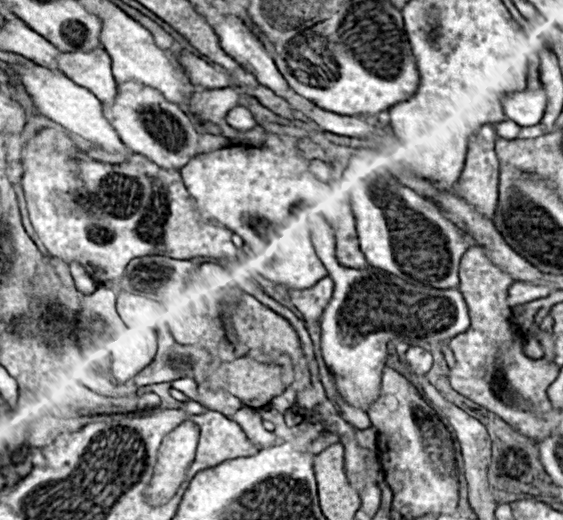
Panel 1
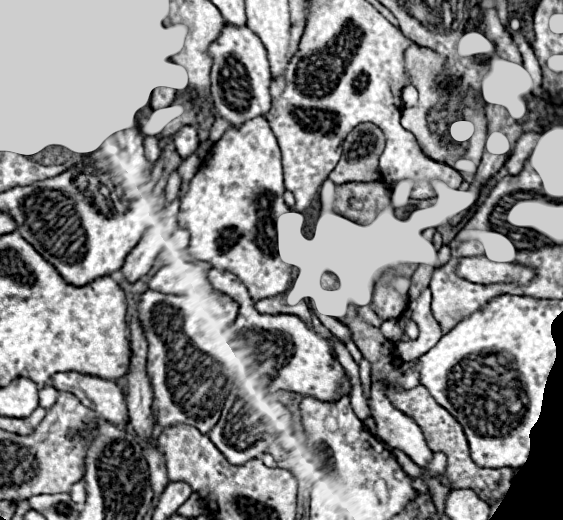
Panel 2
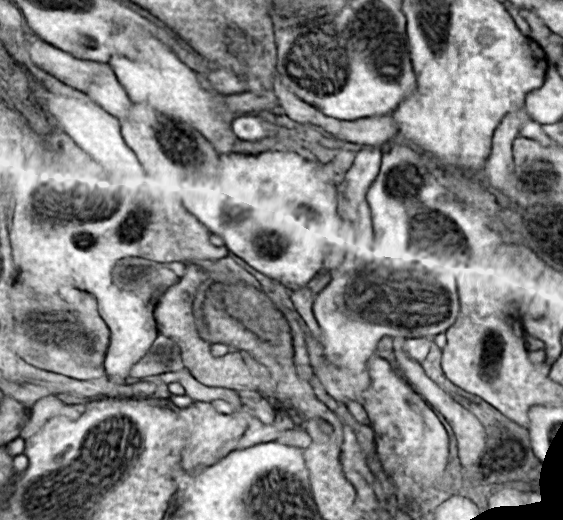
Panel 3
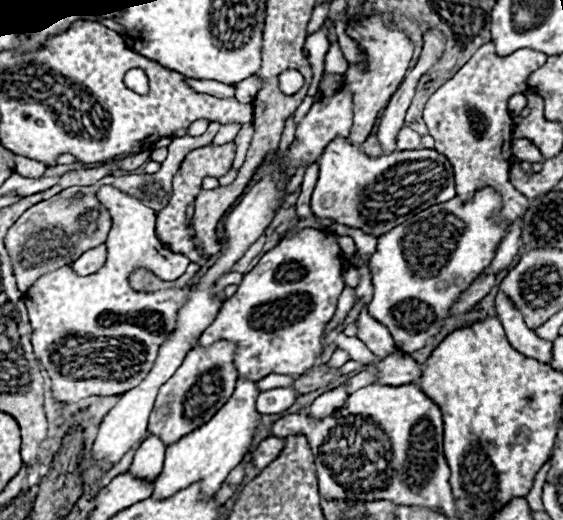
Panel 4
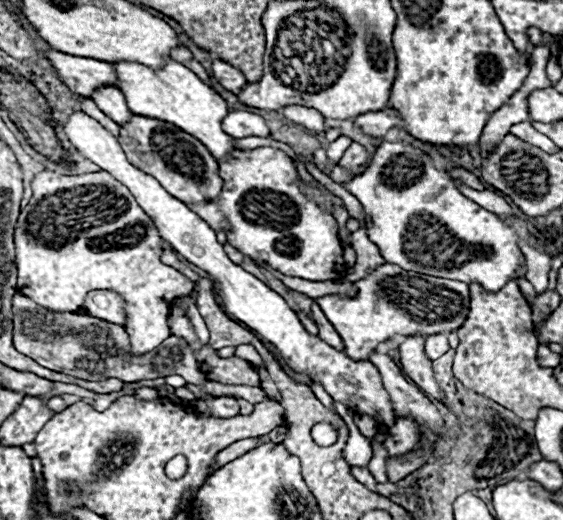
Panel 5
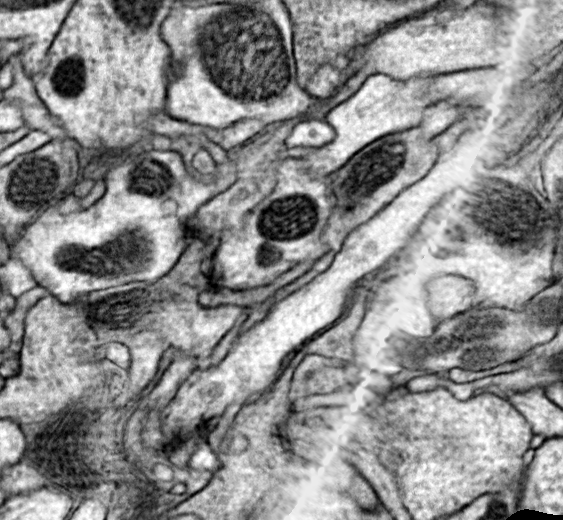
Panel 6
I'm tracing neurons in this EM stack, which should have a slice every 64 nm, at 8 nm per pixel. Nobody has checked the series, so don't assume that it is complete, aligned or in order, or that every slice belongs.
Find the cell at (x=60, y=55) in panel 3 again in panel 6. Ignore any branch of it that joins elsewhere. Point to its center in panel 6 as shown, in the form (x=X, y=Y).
(x=461, y=89)

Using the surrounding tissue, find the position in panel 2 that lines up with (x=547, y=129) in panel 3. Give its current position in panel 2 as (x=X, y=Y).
(x=38, y=414)

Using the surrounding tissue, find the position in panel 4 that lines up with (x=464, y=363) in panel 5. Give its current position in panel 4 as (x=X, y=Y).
(x=436, y=117)

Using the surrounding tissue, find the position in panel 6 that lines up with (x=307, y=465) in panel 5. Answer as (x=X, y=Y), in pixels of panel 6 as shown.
(x=251, y=475)

